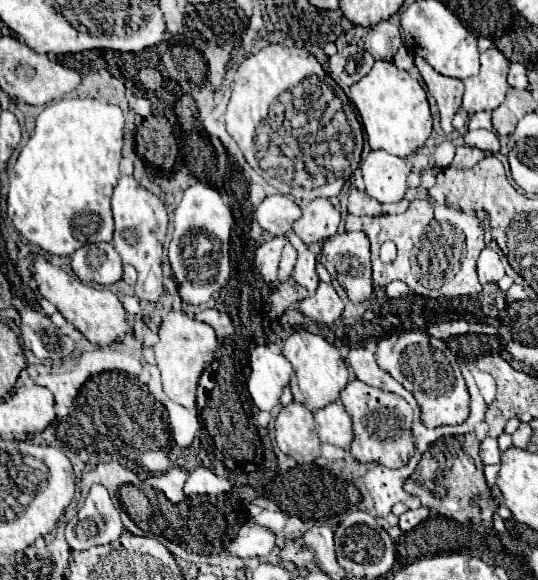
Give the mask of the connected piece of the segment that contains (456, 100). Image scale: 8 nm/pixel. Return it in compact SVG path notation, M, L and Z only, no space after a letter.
M415 55L415 65L429 89L429 93L435 97L439 115L441 115L441 129L445 133L453 131L451 119L461 107L461 97L463 97L463 83L459 79L445 77L437 73L421 55Z

